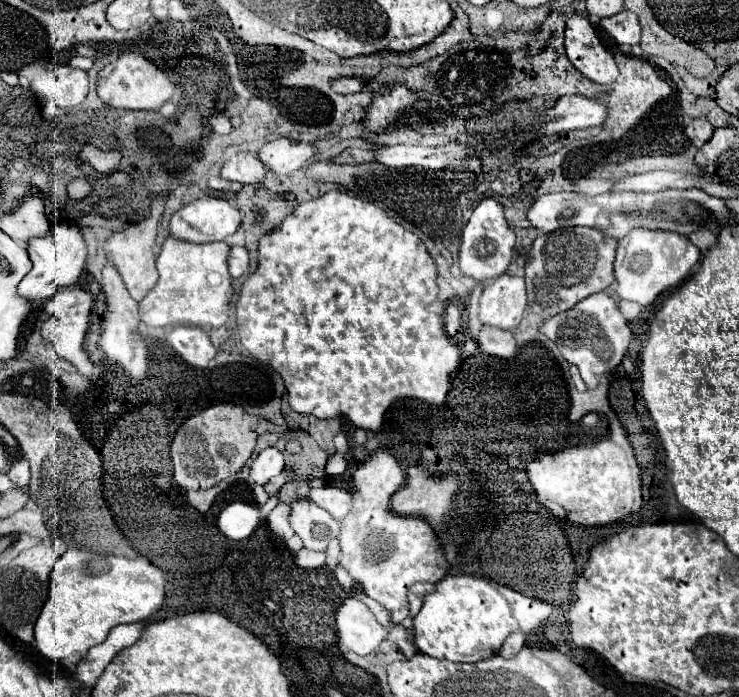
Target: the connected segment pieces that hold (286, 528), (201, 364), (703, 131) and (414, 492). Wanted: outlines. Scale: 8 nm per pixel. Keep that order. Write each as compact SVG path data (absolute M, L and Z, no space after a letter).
M278 504L268 516L268 526L282 540L288 540L288 538L294 536L294 530L288 524L288 514L290 514L290 506L288 504Z
M176 326L168 332L166 340L194 368L206 368L216 354L216 348L212 346L208 334L200 328Z
M696 118L696 120L692 120L688 126L686 126L686 136L690 138L690 142L696 146L696 148L700 148L704 142L708 142L710 140L710 136L712 136L712 132L714 132L714 126L706 120L706 118Z
M408 468L406 472L408 482L392 496L392 510L396 514L422 514L438 532L446 524L454 524L450 520L452 498L458 490L454 478L432 478L420 468Z

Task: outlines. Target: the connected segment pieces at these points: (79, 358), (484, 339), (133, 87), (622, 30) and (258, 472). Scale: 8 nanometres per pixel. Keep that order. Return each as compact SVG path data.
M76 284L70 286L70 288L58 288L52 301L58 307L58 310L44 324L42 338L44 338L46 344L52 346L59 357L71 362L82 376L91 380L92 372L89 372L89 358L84 350L84 340L86 340L86 334L88 334L87 331L90 326L94 298L89 292Z
M482 326L476 342L482 352L490 356L500 356L500 358L512 358L516 352L516 338L508 330L498 330L490 326Z
M128 52L122 54L116 62L108 64L98 72L96 82L98 96L104 104L112 108L124 108L124 110L158 110L162 104L172 100L174 94L174 82L164 74L160 68L156 68L150 60L146 60L140 54Z
M624 10L620 14L614 14L610 18L604 18L600 26L618 42L618 44L638 44L640 40L640 24L636 14Z
M270 446L266 450L262 450L258 454L258 458L252 462L250 466L250 478L264 486L270 478L278 476L284 470L284 460L282 460L282 452L276 446Z

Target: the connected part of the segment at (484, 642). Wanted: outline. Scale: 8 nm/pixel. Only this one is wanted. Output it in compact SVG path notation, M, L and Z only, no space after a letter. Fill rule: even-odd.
M446 576L436 584L436 592L428 594L422 610L414 616L414 644L422 654L432 658L450 660L450 662L480 662L498 654L502 642L508 634L518 630L516 618L512 616L512 608L506 598L496 590L496 584L486 578L476 576Z

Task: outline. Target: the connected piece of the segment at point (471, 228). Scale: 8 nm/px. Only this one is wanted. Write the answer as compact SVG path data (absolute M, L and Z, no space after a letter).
M486 198L474 208L468 224L464 226L460 260L458 260L460 270L466 276L480 280L480 282L488 282L492 278L498 278L502 272L506 272L506 268L512 260L514 244L516 244L516 236L514 236L512 228L506 224L502 202L496 198Z

